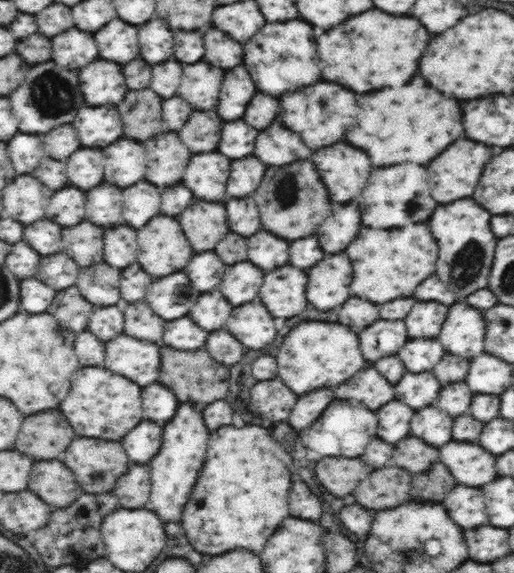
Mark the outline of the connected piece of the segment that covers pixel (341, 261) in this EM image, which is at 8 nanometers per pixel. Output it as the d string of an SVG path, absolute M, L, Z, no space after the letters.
M344 252L332 254L320 260L314 268L310 268L306 298L318 310L336 308L350 298L348 288L342 288L342 284L350 284L350 280L352 266L348 256Z

